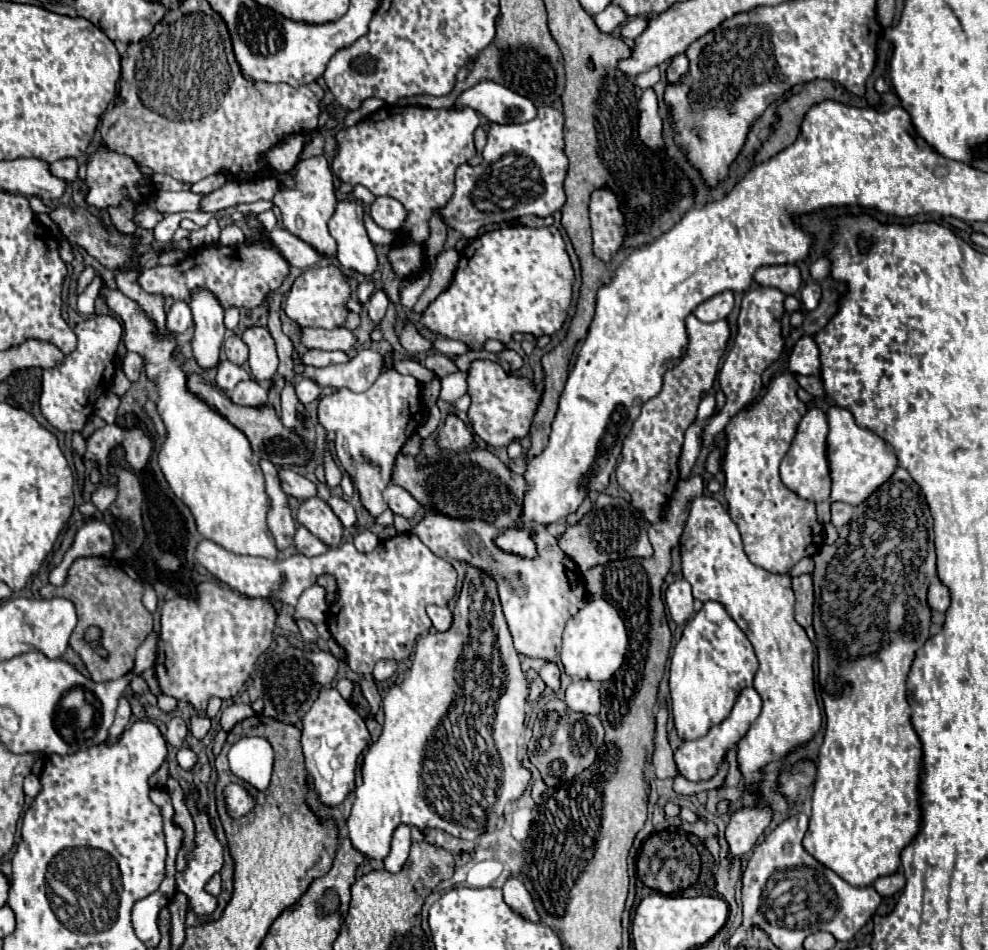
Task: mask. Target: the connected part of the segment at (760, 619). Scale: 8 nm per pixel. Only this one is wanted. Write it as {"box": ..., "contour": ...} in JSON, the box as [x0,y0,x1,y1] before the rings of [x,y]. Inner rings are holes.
{"box":[681,494,821,784],"contour":[[[709,494],[695,498],[695,510],[691,510],[681,534],[681,560],[683,578],[693,586],[693,596],[701,602],[715,600],[723,604],[753,644],[759,660],[753,688],[763,698],[763,710],[737,744],[743,782],[755,784],[761,778],[759,768],[763,764],[785,758],[801,742],[813,738],[821,726],[813,676],[815,648],[805,630],[793,618],[795,598],[791,578],[773,576],[749,562],[737,524],[721,502]]]}

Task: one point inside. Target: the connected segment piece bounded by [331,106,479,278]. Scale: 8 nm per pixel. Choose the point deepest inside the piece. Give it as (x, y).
(410, 153)

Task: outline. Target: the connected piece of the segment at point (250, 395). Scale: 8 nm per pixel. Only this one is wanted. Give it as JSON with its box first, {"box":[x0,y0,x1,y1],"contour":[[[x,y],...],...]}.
{"box":[229,380,267,408],"contour":[[[255,380],[239,382],[239,386],[235,386],[235,390],[229,396],[239,406],[259,408],[259,406],[267,404],[267,390],[259,382],[255,382]]]}

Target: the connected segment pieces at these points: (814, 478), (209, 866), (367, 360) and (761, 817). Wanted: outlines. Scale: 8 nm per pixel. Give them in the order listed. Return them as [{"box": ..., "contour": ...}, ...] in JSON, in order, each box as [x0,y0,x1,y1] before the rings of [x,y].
[{"box":[781,408,831,502],"contour":[[[809,408],[797,426],[797,434],[791,442],[789,452],[781,460],[781,480],[783,484],[799,494],[801,498],[823,502],[831,494],[831,478],[829,478],[829,458],[827,458],[827,416],[819,408]]]},{"box":[175,794,223,916],"contour":[[[193,794],[187,798],[187,806],[191,810],[191,816],[195,820],[195,830],[197,830],[197,848],[187,856],[189,858],[189,868],[185,872],[177,872],[175,874],[175,880],[177,880],[177,890],[183,892],[189,900],[189,910],[195,912],[197,916],[207,916],[207,914],[213,914],[215,908],[217,908],[217,898],[211,896],[209,892],[205,892],[205,882],[217,872],[221,870],[223,866],[223,846],[217,842],[217,838],[213,836],[211,832],[211,826],[209,826],[209,820],[207,816],[199,810],[197,806],[199,802],[199,796]]]},{"box":[295,348,383,392],"contour":[[[369,348],[359,350],[351,362],[333,364],[327,368],[311,368],[303,366],[299,358],[295,358],[295,372],[315,380],[319,386],[331,388],[349,388],[351,392],[365,392],[381,374],[383,370],[383,356]]]},{"box":[725,806,771,856],"contour":[[[763,806],[757,808],[743,808],[731,816],[731,822],[727,824],[725,838],[729,842],[731,854],[741,856],[749,852],[757,838],[763,834],[763,830],[769,826],[771,812]]]}]

